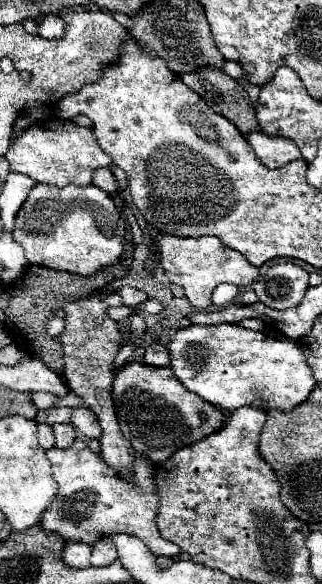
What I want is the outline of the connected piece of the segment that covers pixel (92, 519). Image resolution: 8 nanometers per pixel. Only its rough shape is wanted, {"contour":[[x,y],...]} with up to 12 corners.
{"contour":[[85,442],[47,452],[57,496],[39,526],[65,542],[157,530],[151,462],[135,484]]}

